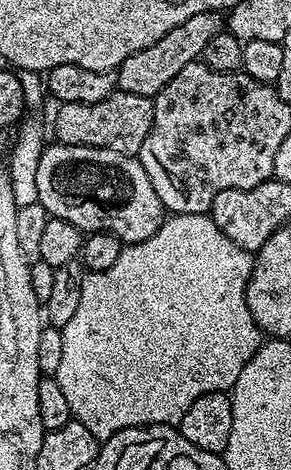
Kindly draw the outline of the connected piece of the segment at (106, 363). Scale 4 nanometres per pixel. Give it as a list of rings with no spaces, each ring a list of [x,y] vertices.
[[[169,214],[164,220],[164,224],[158,229],[158,233],[154,233],[154,237],[146,237],[146,241],[141,243],[129,243],[125,246],[124,252],[118,257],[118,261],[114,261],[114,265],[110,265],[110,269],[105,271],[90,271],[85,274],[81,281],[82,298],[78,300],[78,309],[74,312],[74,317],[70,317],[70,321],[62,329],[64,336],[62,337],[62,362],[58,364],[58,369],[54,378],[58,381],[58,385],[62,385],[62,394],[66,397],[66,402],[70,404],[73,420],[82,425],[86,425],[86,429],[90,429],[90,433],[94,433],[97,441],[109,439],[114,433],[118,433],[122,429],[130,429],[131,427],[149,427],[155,423],[175,424],[186,413],[186,409],[190,409],[190,405],[194,405],[194,401],[198,397],[202,397],[211,391],[223,391],[231,388],[235,379],[242,372],[243,366],[246,365],[262,344],[262,332],[259,325],[254,321],[254,317],[250,313],[250,309],[246,305],[246,289],[248,288],[248,278],[252,276],[252,260],[253,256],[249,252],[244,251],[238,245],[234,245],[234,241],[230,241],[230,237],[226,237],[222,233],[222,229],[218,229],[218,225],[214,225],[211,214],[206,215],[174,215]]]

